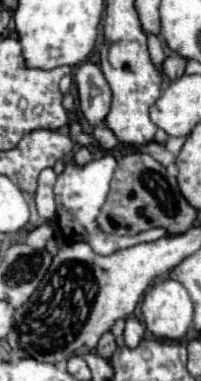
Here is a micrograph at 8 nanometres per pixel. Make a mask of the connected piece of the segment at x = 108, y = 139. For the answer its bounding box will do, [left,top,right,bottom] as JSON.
[96,124,118,150]

